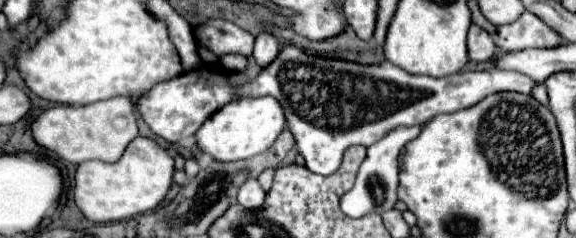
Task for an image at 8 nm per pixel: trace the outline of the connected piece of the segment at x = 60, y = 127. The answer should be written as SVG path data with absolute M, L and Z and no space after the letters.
M109 98L87 106L55 106L43 112L31 126L33 138L47 150L57 152L61 158L81 164L87 160L115 162L123 156L127 144L137 138L137 120L133 106L127 98Z

